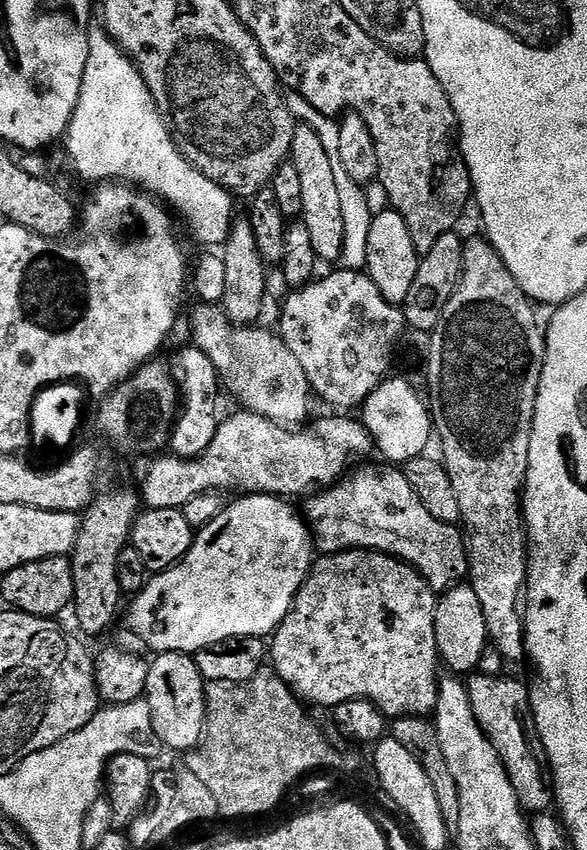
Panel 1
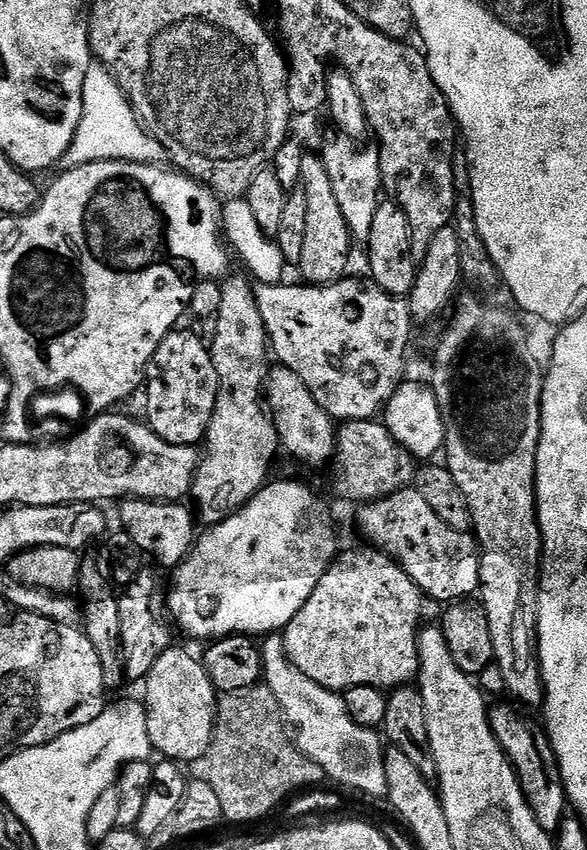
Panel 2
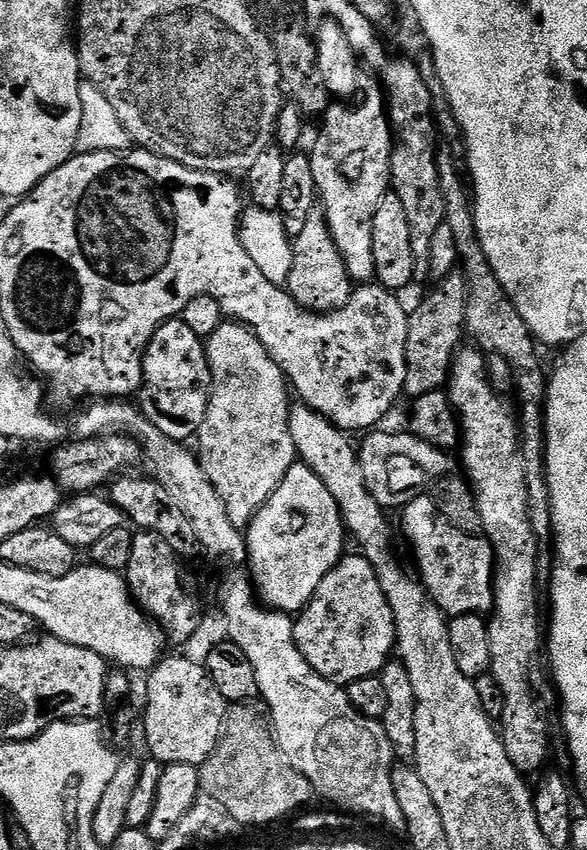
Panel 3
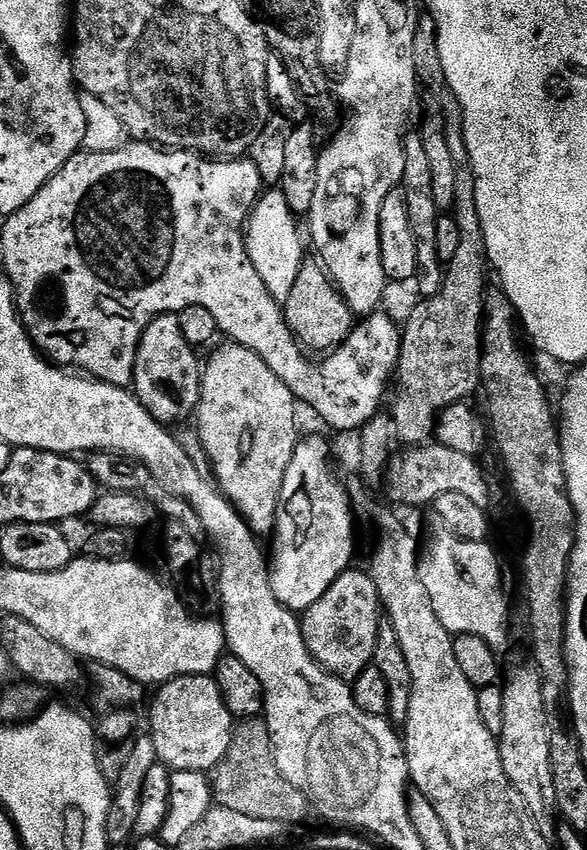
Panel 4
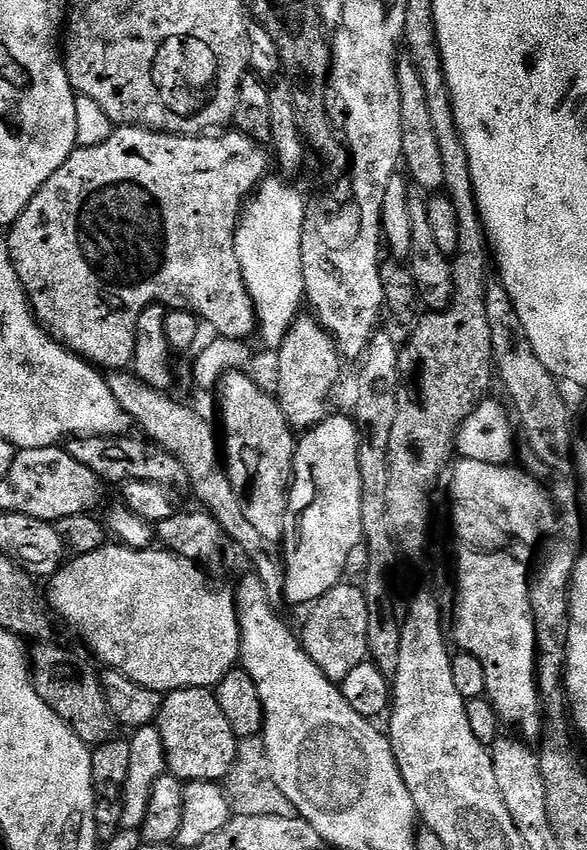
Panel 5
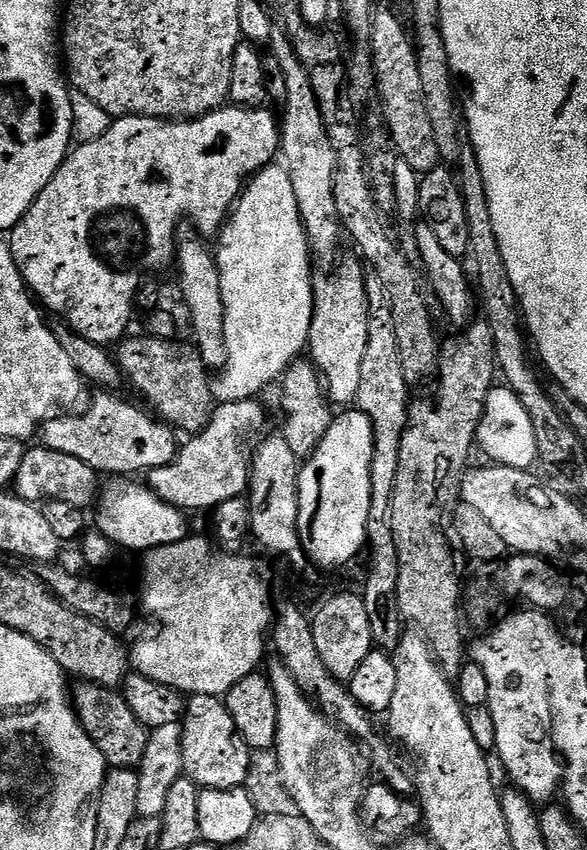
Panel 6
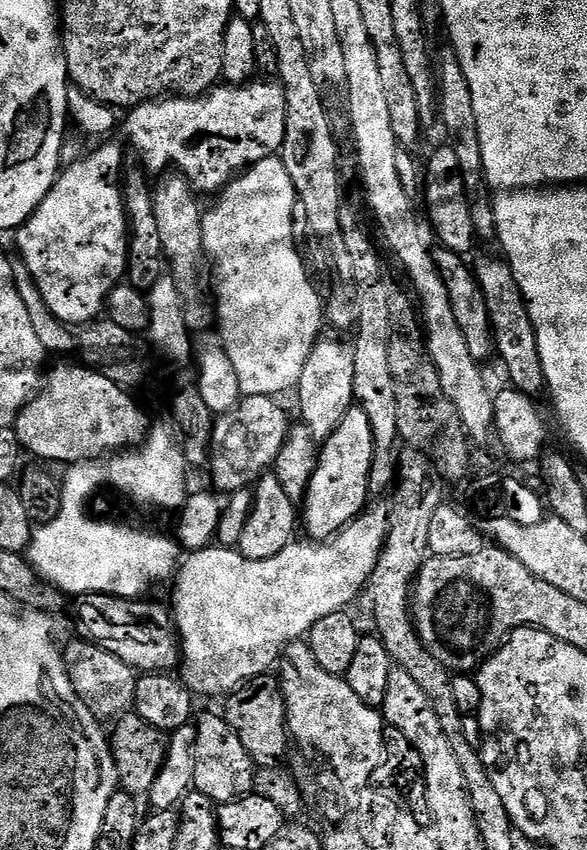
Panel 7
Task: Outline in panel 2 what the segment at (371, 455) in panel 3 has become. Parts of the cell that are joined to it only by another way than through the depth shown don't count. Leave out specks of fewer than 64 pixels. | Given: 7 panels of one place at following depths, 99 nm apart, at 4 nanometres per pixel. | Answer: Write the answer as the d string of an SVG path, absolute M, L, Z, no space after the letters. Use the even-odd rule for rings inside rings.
M379 419L346 420L339 425L336 434L334 465L340 473L336 476L336 488L355 502L380 500L409 487L415 481L417 461L400 445Z

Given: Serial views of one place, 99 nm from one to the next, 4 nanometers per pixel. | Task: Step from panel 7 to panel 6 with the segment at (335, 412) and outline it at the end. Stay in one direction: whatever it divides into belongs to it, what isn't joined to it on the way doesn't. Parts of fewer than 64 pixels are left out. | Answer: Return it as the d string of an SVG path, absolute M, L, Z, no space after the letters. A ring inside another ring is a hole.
M356 260L350 261L349 264L337 263L328 272L329 276L317 275L312 282L312 325L306 352L312 363L316 365L316 371L320 373L320 379L329 401L336 406L339 404L348 406L355 401L358 394L358 382L362 379L362 358L366 358L368 321L370 319L368 288L364 285L365 269L362 267L361 261Z

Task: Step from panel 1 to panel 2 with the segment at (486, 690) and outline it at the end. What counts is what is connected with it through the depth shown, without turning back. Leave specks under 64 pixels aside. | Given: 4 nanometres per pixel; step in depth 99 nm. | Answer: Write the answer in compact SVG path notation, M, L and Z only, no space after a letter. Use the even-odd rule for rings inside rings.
M515 703L492 704L488 709L488 721L494 738L500 743L500 748L512 763L512 769L524 792L526 802L542 830L550 834L559 833L562 822L570 805L564 783L560 777L560 767L552 744L548 741L547 731L539 723L536 724Z

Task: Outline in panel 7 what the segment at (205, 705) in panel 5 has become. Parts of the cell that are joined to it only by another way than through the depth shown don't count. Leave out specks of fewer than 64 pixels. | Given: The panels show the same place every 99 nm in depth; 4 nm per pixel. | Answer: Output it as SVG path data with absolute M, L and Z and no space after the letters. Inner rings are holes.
M204 716L195 721L196 725L196 761L194 762L194 782L193 789L206 798L210 798L213 804L221 806L234 800L247 796L253 791L252 783L256 777L256 768L253 765L250 754L246 754L246 746L238 739L238 734L228 725L227 719L220 716Z

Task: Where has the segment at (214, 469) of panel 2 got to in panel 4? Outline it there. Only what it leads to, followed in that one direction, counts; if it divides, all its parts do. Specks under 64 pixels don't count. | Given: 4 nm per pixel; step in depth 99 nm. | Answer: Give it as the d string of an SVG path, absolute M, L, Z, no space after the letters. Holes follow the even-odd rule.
M224 342L221 348L211 349L212 357L203 365L200 373L200 402L198 435L205 457L216 467L215 481L226 499L236 508L240 517L256 533L257 537L271 537L276 531L276 511L280 509L280 495L286 478L286 470L298 443L296 436L296 408L298 401L292 391L246 346Z

